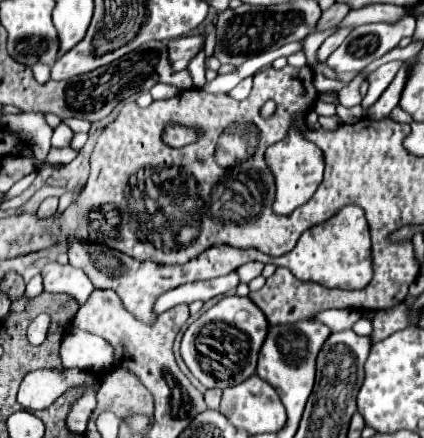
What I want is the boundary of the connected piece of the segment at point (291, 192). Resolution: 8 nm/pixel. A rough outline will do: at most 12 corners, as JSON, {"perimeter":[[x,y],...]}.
{"perimeter":[[297,128],[269,146],[272,209],[287,215],[323,178],[321,150]]}

